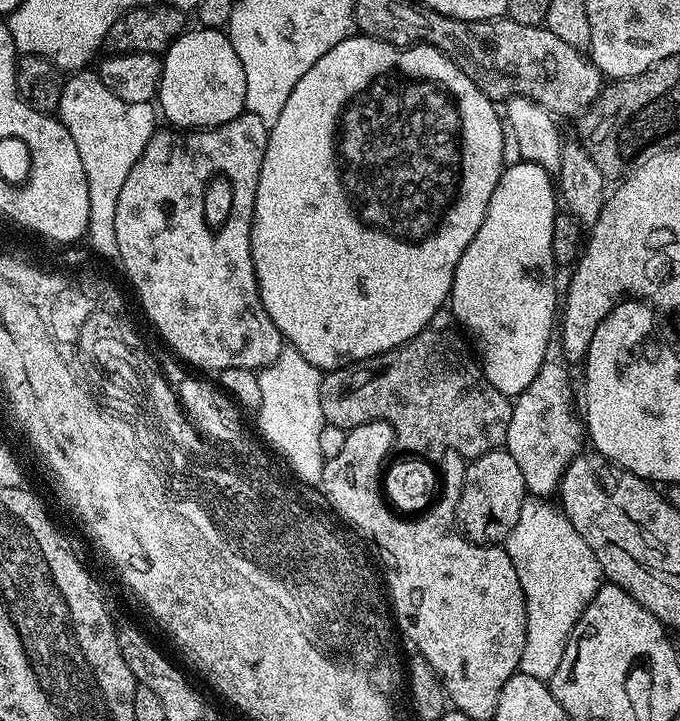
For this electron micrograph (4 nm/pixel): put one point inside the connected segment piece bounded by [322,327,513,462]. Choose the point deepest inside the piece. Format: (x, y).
(434, 395)

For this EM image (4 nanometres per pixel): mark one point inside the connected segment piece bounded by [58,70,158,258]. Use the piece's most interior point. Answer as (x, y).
(110, 133)

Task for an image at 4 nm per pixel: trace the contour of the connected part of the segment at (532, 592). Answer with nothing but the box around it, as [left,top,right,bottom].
[506,498,602,682]

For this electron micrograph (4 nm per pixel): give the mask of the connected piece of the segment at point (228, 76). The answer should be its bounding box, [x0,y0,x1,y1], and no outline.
[154,26,246,130]

